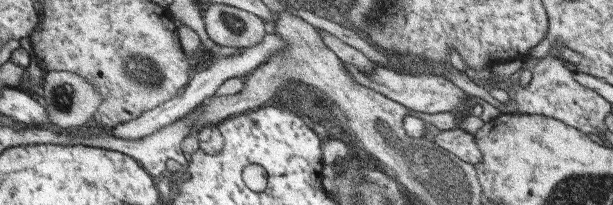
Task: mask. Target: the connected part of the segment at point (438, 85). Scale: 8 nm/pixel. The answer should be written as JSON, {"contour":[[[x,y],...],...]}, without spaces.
{"contour":[[[346,65],[350,76],[359,82],[362,86],[367,86],[369,89],[384,94],[391,101],[399,102],[401,105],[407,106],[407,109],[419,111],[419,113],[451,113],[464,108],[463,103],[467,101],[468,95],[460,90],[453,83],[449,83],[448,79],[443,79],[443,76],[427,75],[427,73],[419,73],[419,75],[405,75],[405,72],[393,73],[389,69],[374,66],[371,73],[363,73],[359,69],[355,69],[353,65]]]}

